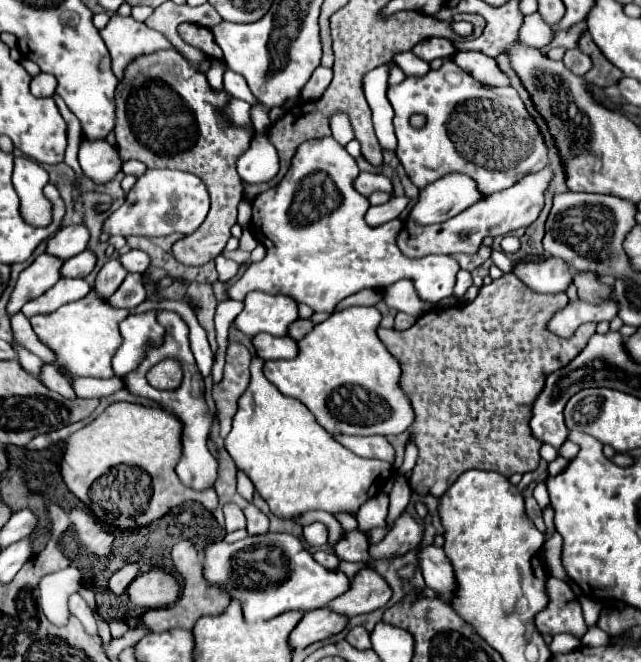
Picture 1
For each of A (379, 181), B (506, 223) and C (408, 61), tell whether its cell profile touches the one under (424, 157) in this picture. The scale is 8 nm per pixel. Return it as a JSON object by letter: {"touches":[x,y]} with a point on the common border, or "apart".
{"A":"apart","B":{"touches":[515,182]},"C":{"touches":[419,76]}}

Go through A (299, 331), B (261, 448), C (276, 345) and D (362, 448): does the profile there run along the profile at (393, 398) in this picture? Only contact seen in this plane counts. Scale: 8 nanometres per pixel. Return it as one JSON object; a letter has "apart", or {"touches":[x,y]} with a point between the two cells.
{"A":{"touches":[306,333]},"B":{"touches":[297,399]},"C":{"touches":[285,359]},"D":{"touches":[360,435]}}

